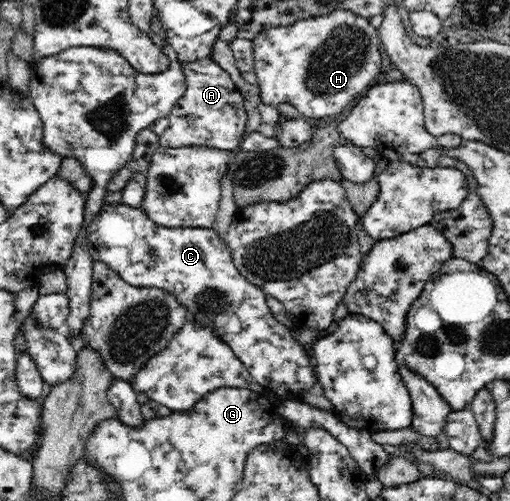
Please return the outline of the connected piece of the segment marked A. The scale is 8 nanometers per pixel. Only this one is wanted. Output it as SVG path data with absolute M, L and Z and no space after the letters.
M213 56L182 64L187 87L167 113L170 126L160 136L159 145L162 147L212 145L214 149L238 150L248 122L244 95L234 84L230 74L214 62Z

